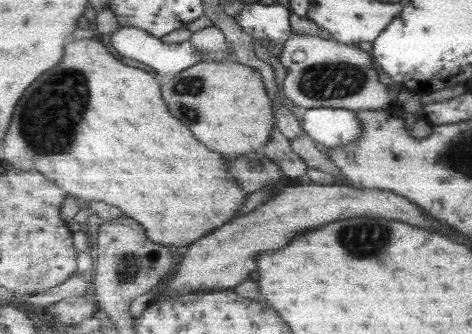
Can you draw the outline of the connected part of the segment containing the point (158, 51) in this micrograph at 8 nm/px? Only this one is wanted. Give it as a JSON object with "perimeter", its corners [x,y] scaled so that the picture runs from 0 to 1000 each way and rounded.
{"perimeter":[[[261,78],[231,114],[235,147],[250,165],[316,195],[347,234],[369,231],[424,186],[424,156],[400,120],[352,132],[309,90]]]}

